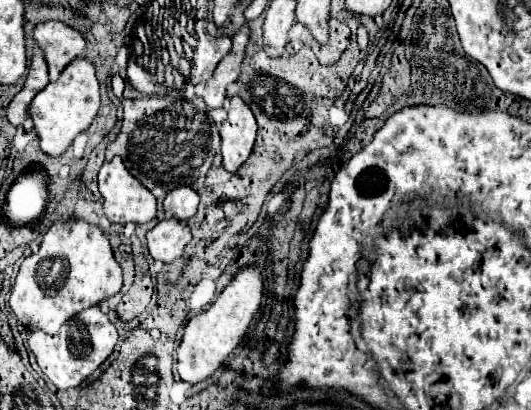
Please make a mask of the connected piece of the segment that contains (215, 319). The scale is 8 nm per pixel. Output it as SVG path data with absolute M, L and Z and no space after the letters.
M242 268L242 272L222 290L218 300L204 312L192 316L186 322L184 334L180 338L180 346L176 352L176 368L180 374L180 380L188 384L198 384L212 376L222 360L228 358L228 354L238 348L244 342L244 336L248 332L248 326L258 312L262 302L262 274L258 268Z

